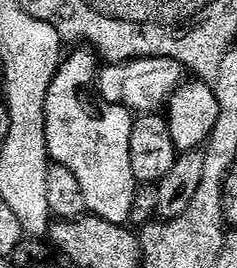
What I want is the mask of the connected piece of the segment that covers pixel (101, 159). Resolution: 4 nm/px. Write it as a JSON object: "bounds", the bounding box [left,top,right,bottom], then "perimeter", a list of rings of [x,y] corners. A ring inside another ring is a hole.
{"bounds":[45,49,137,225],"perimeter":[[[91,49],[72,51],[75,52],[72,55],[70,52],[59,64],[53,85],[49,85],[49,97],[45,101],[47,148],[54,162],[65,165],[65,169],[77,177],[85,192],[88,212],[110,223],[123,225],[130,220],[137,186],[133,165],[129,165],[129,133],[133,133],[135,119],[126,109],[99,111],[96,96],[87,92],[87,82],[96,78],[100,60]]]}

